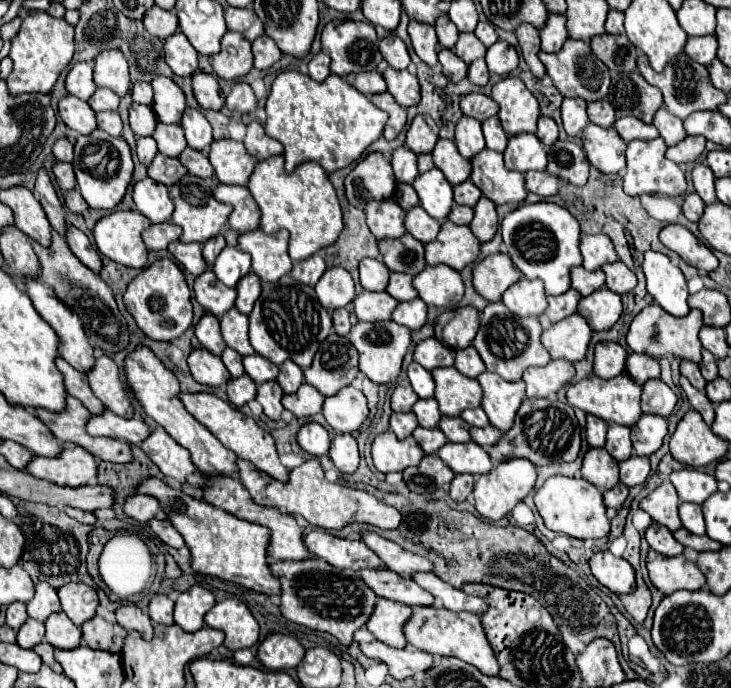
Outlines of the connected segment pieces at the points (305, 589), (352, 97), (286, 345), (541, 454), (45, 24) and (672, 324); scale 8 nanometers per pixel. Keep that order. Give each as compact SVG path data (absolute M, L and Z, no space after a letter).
M320 558L302 562L276 562L270 564L270 570L282 582L280 610L284 618L310 630L328 632L336 636L344 646L352 644L354 632L362 628L368 622L370 612L374 612L374 602L378 600L378 596L362 582L358 572L334 568Z
M286 70L272 82L266 116L266 134L284 146L286 172L292 172L302 162L314 160L328 174L356 162L382 136L388 120L386 112L378 110L368 96L352 88L342 76L330 74L324 82L316 82L296 70Z
M290 274L282 276L278 282L262 284L262 294L250 312L250 344L258 354L278 366L284 360L294 360L302 370L306 370L330 330L332 316L320 306L312 286L296 282Z
M526 398L518 408L514 426L502 434L502 438L490 446L488 456L494 464L504 462L506 458L526 458L534 466L544 466L552 462L572 462L578 458L580 452L580 426L574 416L570 404L562 404L558 400L546 398Z
M24 12L24 22L18 34L12 38L10 58L12 58L12 72L6 78L10 94L46 94L56 84L56 78L62 68L68 66L74 54L74 26L66 24L64 18L52 18L46 12L36 12L28 16Z
M650 304L642 312L638 312L638 316L634 316L626 340L628 340L628 346L634 352L648 354L652 358L662 358L662 356L672 354L672 356L678 356L678 358L688 358L692 362L700 362L702 360L702 356L700 356L702 344L700 344L698 332L700 332L702 324L704 322L702 322L702 312L700 310L690 310L688 316L674 318L662 306Z

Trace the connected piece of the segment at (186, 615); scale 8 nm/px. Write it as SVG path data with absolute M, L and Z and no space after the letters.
M192 586L182 592L174 606L174 624L184 632L196 632L204 624L204 614L214 606L214 594L202 586Z

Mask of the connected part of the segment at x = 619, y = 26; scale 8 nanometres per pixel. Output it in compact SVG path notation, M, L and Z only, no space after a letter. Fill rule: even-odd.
M610 10L606 20L606 32L610 34L624 34L624 12Z

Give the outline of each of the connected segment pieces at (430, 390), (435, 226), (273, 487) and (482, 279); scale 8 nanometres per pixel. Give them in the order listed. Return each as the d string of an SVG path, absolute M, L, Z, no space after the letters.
M410 362L408 378L410 378L410 384L412 384L414 392L420 398L432 398L434 396L434 380L432 380L432 374L426 368L422 368L416 362Z
M414 206L412 210L406 212L404 226L406 226L406 232L410 232L416 240L420 240L422 244L428 244L430 240L436 238L442 224L436 218L430 218L420 206Z
M316 458L306 460L302 466L294 468L290 472L290 482L286 482L286 484L274 480L272 476L266 476L258 468L254 468L252 462L238 460L238 468L240 468L240 482L252 494L254 502L258 502L262 506L278 508L282 512L300 514L312 526L326 528L326 530L342 530L344 526L348 526L352 522L372 524L372 526L378 526L378 528L384 528L384 530L394 530L394 528L400 526L398 510L394 510L392 506L386 506L384 502L374 498L370 492L358 490L358 488L348 488L348 486L342 486L342 484L326 482L322 466L320 466L320 462Z
M490 254L476 262L472 270L472 284L476 292L488 302L498 302L504 290L520 280L516 266L510 262L508 254Z

